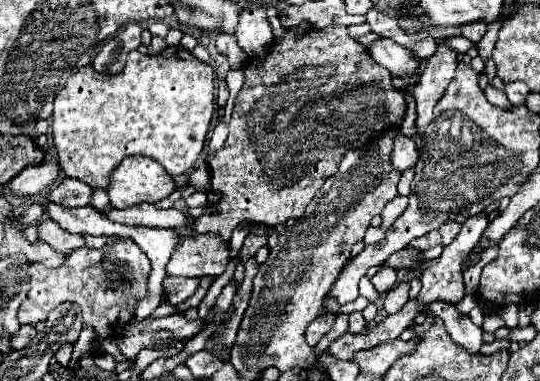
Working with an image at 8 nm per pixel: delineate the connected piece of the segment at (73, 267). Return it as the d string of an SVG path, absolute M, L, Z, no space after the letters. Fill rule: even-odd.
M119 240L113 246L105 246L103 256L105 260L101 264L101 250L85 246L69 254L65 264L59 268L31 264L29 292L19 308L21 324L35 326L39 322L45 322L47 314L55 306L63 302L75 302L83 308L83 324L95 328L97 336L91 346L95 352L99 352L109 340L119 340L125 332L125 326L133 318L139 298L147 294L147 276L151 272L151 264L133 240Z

